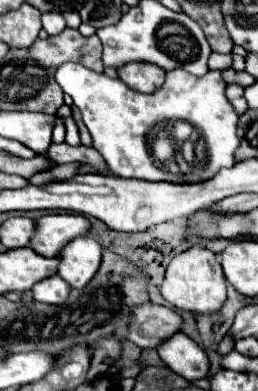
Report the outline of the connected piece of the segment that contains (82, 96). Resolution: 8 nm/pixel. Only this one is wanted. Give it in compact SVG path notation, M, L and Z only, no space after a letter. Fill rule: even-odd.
M63 63L57 73L55 73L55 81L59 83L59 87L73 97L75 105L79 107L81 115L83 115L83 123L87 125L91 137L93 137L93 147L103 155L103 159L107 161L111 173L115 177L123 177L123 179L143 179L143 181L171 181L171 183L199 183L199 181L207 181L211 179L219 169L223 167L233 167L235 165L235 149L239 147L239 137L237 137L237 115L231 109L231 103L225 97L225 81L221 79L221 71L207 71L203 77L195 77L183 69L175 69L171 73L167 73L165 85L155 91L155 95L145 95L139 91L129 89L127 85L123 85L121 79L111 79L103 73L95 73L91 69L85 69L79 63ZM161 121L187 121L193 127L199 129L201 137L205 139L205 147L207 147L207 163L203 167L195 167L189 175L173 175L169 171L163 171L159 167L155 167L149 151L147 151L147 133L151 127L155 127Z

